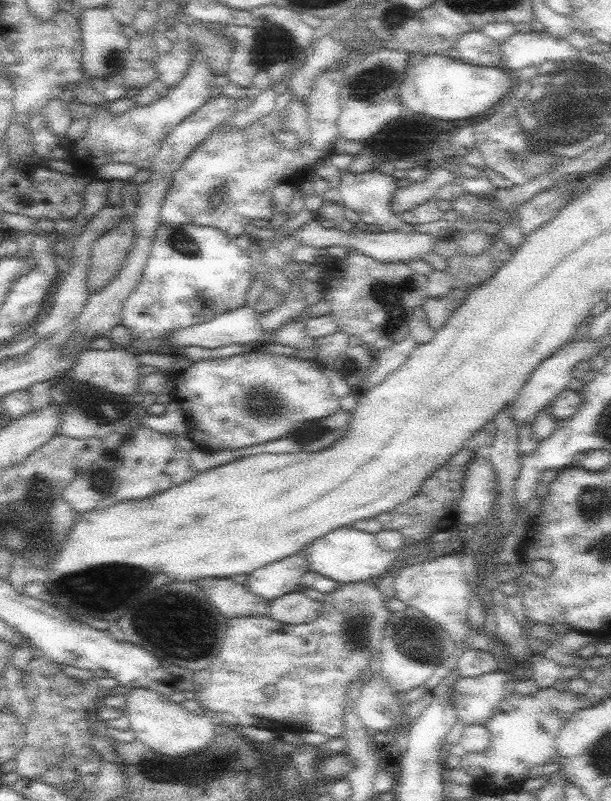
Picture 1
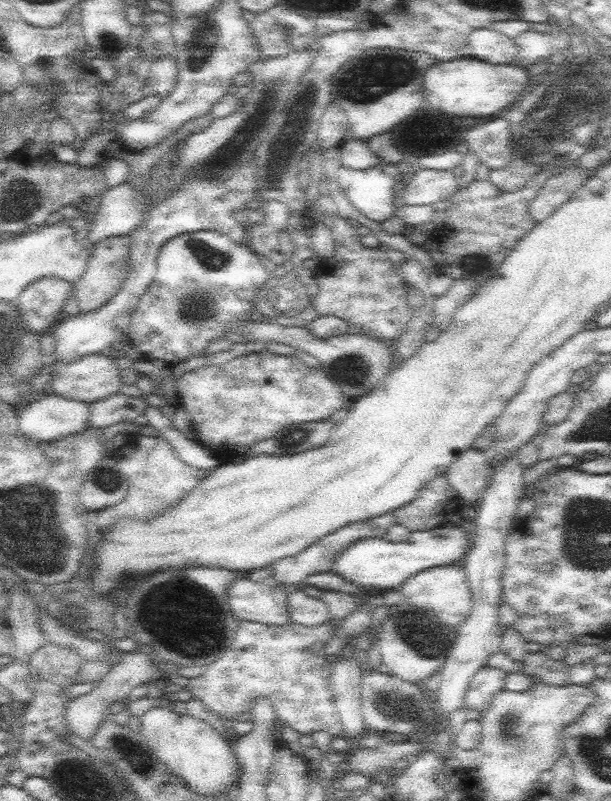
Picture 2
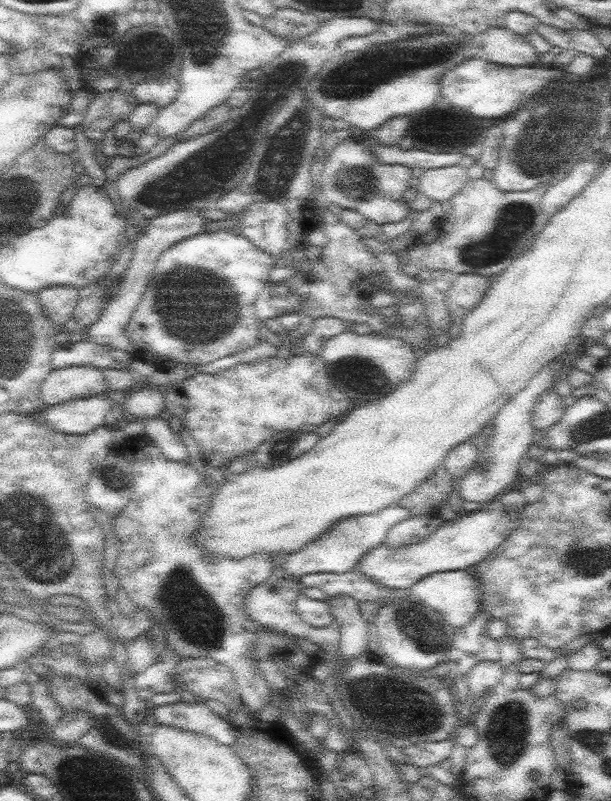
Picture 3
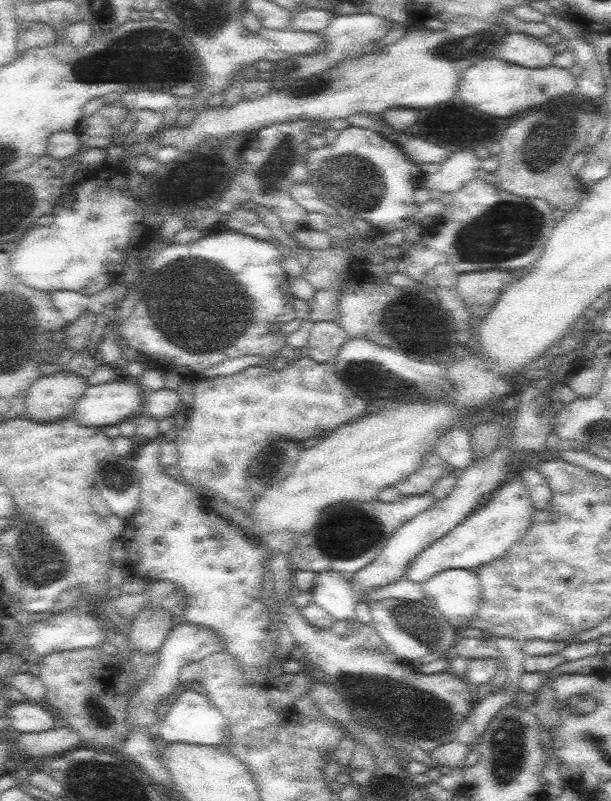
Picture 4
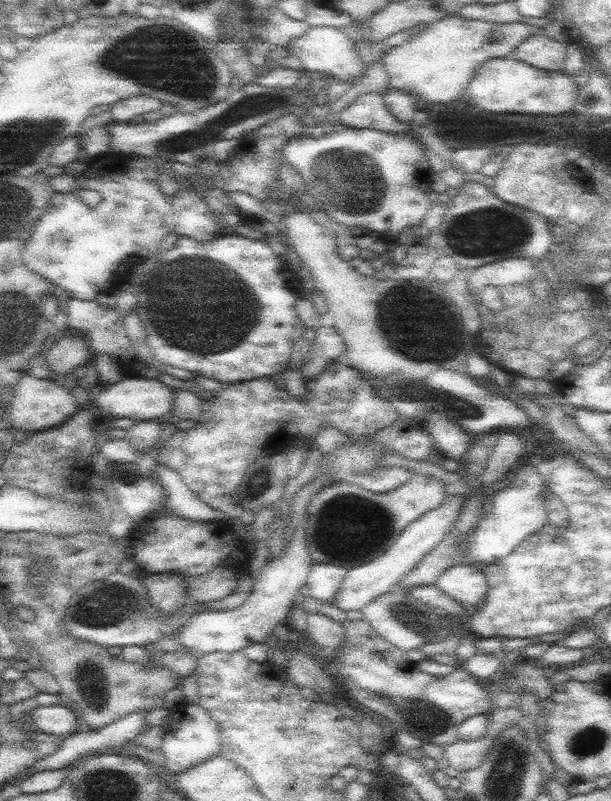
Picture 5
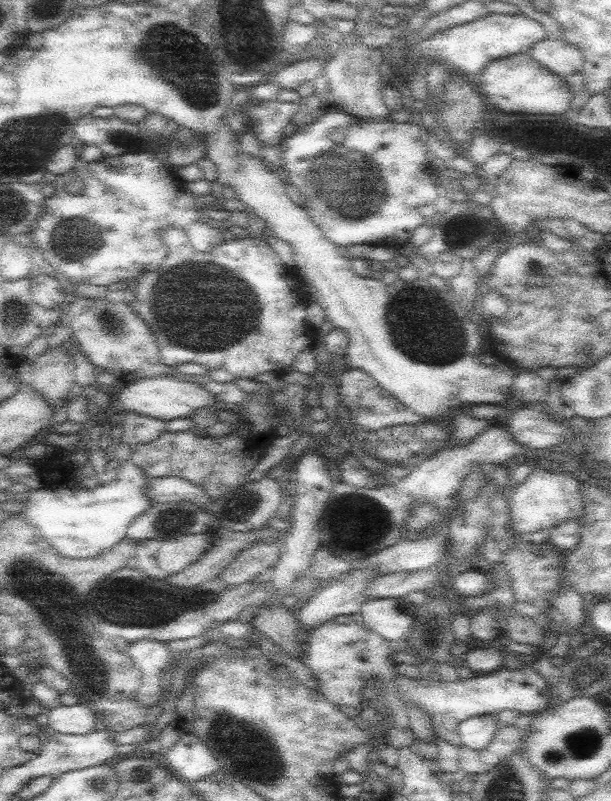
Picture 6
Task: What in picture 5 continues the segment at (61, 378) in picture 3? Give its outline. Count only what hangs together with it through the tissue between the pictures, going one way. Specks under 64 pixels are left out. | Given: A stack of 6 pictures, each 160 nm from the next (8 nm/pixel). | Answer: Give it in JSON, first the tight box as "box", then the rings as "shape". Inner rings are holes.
{"box":[6,373,84,432],"shape":[[[28,373],[17,382],[13,390],[13,399],[8,407],[6,417],[10,420],[10,428],[22,432],[40,432],[56,427],[82,409],[84,405],[74,399],[74,389],[70,390],[64,385],[58,385],[56,380],[50,378],[36,378]]]}

